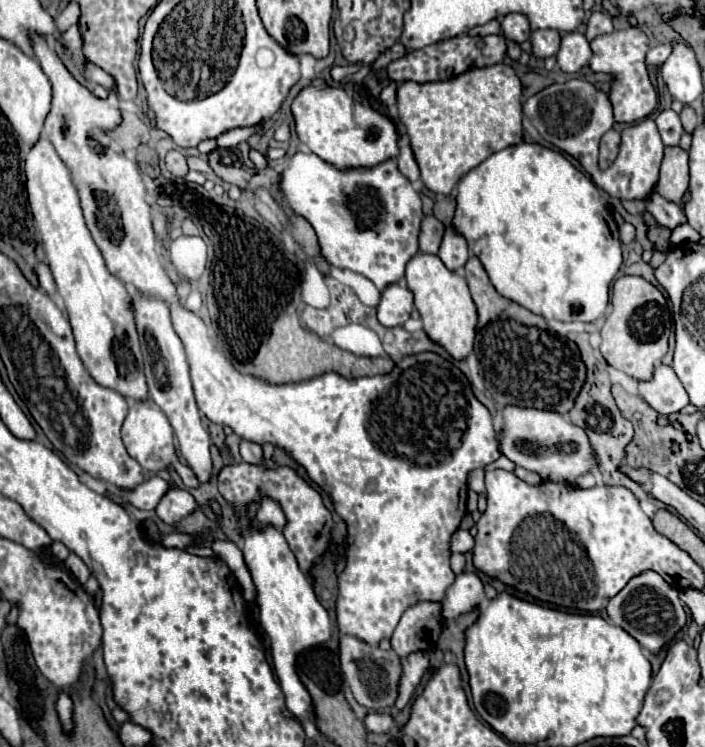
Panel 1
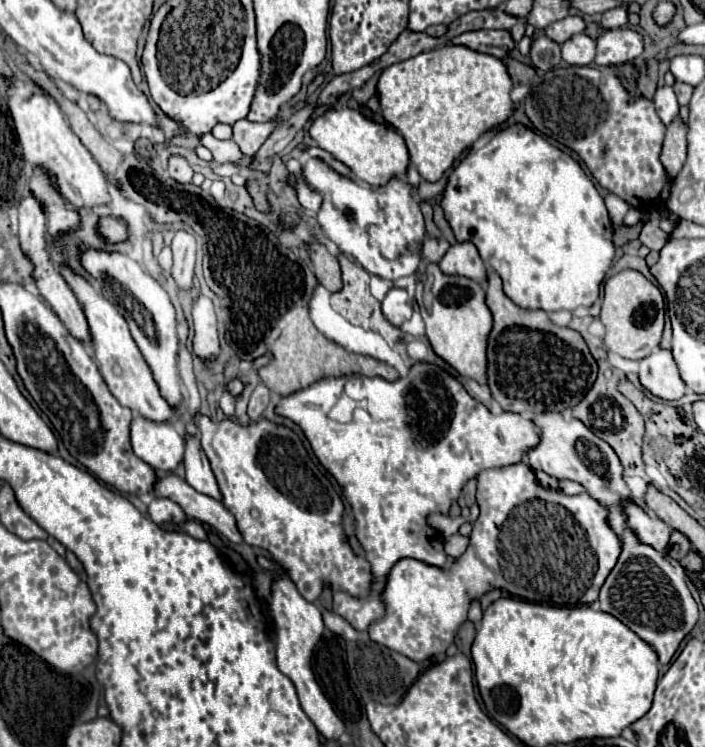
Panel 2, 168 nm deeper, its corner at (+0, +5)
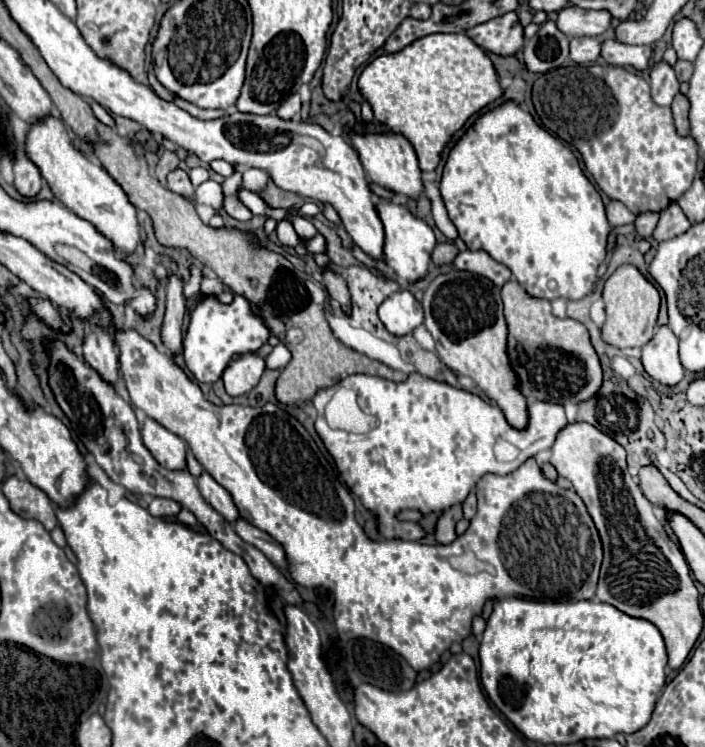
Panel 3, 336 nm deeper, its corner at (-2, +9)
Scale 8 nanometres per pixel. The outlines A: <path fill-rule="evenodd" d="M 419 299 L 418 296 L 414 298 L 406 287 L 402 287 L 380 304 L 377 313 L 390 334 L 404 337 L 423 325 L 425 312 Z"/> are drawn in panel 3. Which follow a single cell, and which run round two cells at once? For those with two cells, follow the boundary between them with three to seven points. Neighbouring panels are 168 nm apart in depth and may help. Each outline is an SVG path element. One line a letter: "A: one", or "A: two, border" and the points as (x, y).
A: one

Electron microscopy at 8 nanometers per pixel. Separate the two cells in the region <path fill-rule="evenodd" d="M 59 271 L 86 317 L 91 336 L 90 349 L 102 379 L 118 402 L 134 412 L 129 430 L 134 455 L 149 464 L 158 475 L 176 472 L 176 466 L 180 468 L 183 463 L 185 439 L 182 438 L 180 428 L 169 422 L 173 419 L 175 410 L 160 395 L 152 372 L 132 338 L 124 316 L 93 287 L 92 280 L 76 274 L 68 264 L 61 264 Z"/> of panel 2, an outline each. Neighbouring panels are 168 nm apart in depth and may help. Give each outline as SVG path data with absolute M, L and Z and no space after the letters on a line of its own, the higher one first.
M61 264L59 271L82 307L91 336L90 349L92 349L93 359L95 359L100 375L112 395L118 399L122 406L130 408L134 414L144 416L148 420L154 420L154 422L172 420L175 410L160 395L152 372L132 338L124 316L106 300L106 297L98 289L93 287L92 280L76 274L68 264Z
M134 414L130 424L130 442L134 455L149 464L156 474L176 472L183 463L185 449L182 431L174 424L154 422Z

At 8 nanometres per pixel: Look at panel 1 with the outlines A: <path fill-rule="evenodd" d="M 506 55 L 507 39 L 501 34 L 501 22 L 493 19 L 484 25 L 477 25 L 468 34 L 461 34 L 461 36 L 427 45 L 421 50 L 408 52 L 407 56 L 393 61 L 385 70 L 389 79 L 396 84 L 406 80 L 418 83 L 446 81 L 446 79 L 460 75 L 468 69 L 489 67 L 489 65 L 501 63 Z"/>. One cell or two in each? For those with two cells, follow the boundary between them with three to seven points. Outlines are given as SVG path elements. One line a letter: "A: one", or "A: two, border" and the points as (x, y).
A: two, border (467, 34), (484, 35), (500, 34)

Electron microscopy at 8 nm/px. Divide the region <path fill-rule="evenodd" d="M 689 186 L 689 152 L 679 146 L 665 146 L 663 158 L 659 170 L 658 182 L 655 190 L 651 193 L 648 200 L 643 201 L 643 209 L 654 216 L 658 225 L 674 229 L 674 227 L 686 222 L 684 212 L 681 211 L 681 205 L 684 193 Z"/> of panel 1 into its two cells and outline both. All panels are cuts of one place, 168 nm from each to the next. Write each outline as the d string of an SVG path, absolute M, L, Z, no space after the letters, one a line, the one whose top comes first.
M665 146L655 190L668 201L681 202L689 186L689 152Z
M656 190L651 193L648 200L643 201L643 209L654 216L658 225L674 229L674 227L686 222L684 212L681 211L681 205L677 202L668 201L661 197Z

